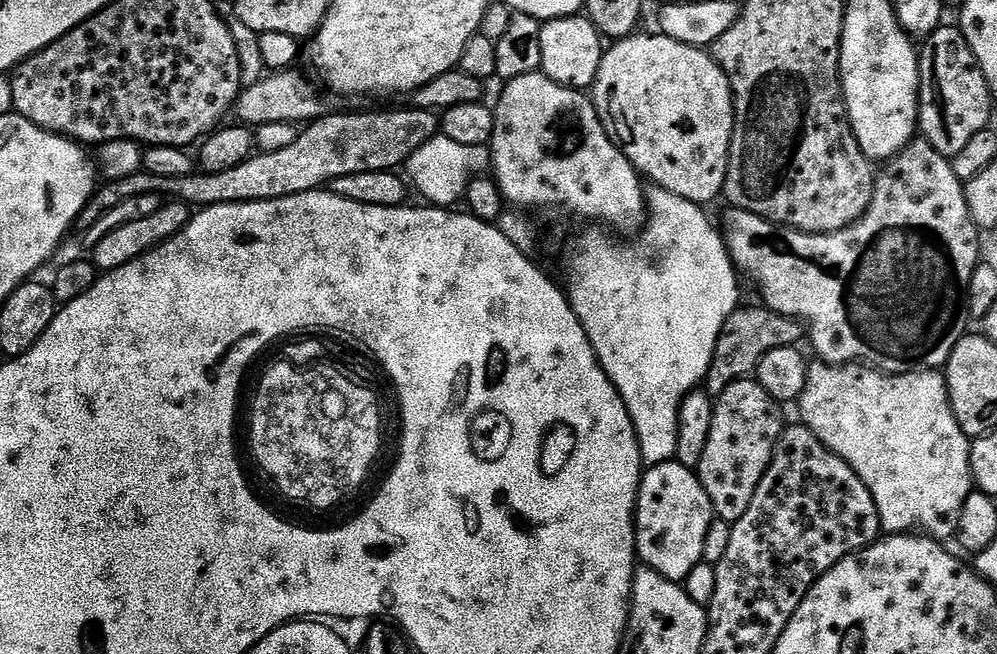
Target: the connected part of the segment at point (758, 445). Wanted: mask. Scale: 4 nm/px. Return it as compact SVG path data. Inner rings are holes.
M755 378L734 381L722 395L715 397L712 410L712 425L706 438L706 450L702 450L702 462L698 475L706 494L713 504L716 500L752 500L758 482L764 477L768 464L772 461L772 452L782 431L777 401L758 383Z

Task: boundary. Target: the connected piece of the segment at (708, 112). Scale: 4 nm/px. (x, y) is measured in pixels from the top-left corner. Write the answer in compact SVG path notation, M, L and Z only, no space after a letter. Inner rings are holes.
M633 34L622 40L615 41L605 51L604 57L600 59L598 74L590 89L590 99L596 105L596 112L600 121L604 124L604 130L616 141L636 171L641 177L652 179L651 183L658 188L664 188L667 192L686 198L690 202L701 206L708 206L715 196L719 197L724 191L724 179L728 173L728 151L732 145L732 121L734 119L734 101L732 88L728 85L728 76L720 69L719 64L712 59L711 55L704 48L695 48L693 44L683 44L674 38L663 34L656 36L640 36Z

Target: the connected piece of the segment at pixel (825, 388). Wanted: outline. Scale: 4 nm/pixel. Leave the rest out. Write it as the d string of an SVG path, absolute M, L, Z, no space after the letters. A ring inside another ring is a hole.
M816 362L809 367L806 386L801 394L798 407L799 418L802 424L808 427L817 438L836 456L841 456L847 464L862 478L862 482L870 490L874 502L878 506L880 526L888 534L912 534L920 533L937 541L944 542L956 535L956 523L960 517L962 506L966 498L973 492L974 485L971 474L971 450L970 437L958 426L958 422L952 413L952 403L948 397L947 379L939 371L934 372L907 372L901 376L889 376L886 372L878 372L875 368L867 366L833 366L823 362Z

